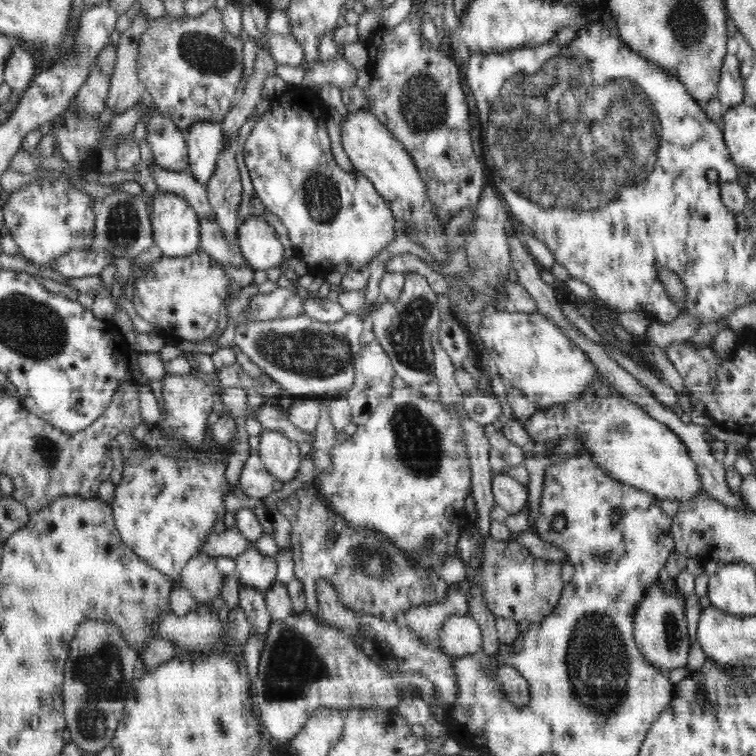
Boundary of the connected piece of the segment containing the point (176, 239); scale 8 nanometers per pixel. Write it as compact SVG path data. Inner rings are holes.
M160 192L150 207L154 243L164 256L181 257L200 249L200 218L186 200Z

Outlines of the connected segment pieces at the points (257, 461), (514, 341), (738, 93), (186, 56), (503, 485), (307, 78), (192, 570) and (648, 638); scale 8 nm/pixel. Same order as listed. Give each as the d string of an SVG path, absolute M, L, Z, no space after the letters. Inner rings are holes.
M249 447L237 488L247 497L264 499L274 491L274 478L266 468L258 449Z
M496 311L481 318L478 331L506 385L518 388L538 409L573 403L595 382L597 367L550 319L536 313Z
M728 53L722 62L715 98L718 98L725 109L745 102L746 90L740 75L740 65L742 63L743 59L737 53Z
M212 6L206 10L205 14L198 17L190 17L185 13L172 18L169 15L149 22L146 32L142 38L137 41L138 60L138 80L144 84L144 87L151 94L155 106L159 113L168 115L178 125L184 134L190 128L194 121L222 122L226 114L236 103L238 90L244 80L244 54L242 48L245 43L240 37L234 37L224 27L222 12ZM192 90L202 90L206 96L204 106L196 105L192 97Z
M507 472L493 474L492 491L496 504L509 514L516 514L529 505L528 490Z
M336 55L326 62L316 60L310 64L302 79L303 87L336 85L340 90L355 84L356 68L341 55Z
M202 553L188 559L180 571L180 578L182 589L188 590L190 597L193 597L199 606L211 605L212 600L216 598L223 587L223 576L216 568L216 560L202 555Z
M658 577L655 583L645 590L645 595L641 598L634 613L634 639L639 651L650 665L664 671L666 676L670 669L686 665L691 643L685 612L684 596L680 592L672 595L666 589L666 584Z

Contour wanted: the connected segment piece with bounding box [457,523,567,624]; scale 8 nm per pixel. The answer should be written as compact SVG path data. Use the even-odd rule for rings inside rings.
M478 523L464 527L459 534L457 554L465 564L467 581L474 580L474 574L481 574L481 591L486 606L496 618L505 618L517 623L527 620L539 623L554 612L566 582L560 576L561 566L567 560L549 561L534 557L522 544L510 540L484 537L478 531ZM478 554L481 565L472 567L472 556Z

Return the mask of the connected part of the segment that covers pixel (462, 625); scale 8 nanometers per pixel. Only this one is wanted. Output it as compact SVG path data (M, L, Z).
M452 615L436 638L434 646L454 657L463 657L481 650L482 630L472 615Z

